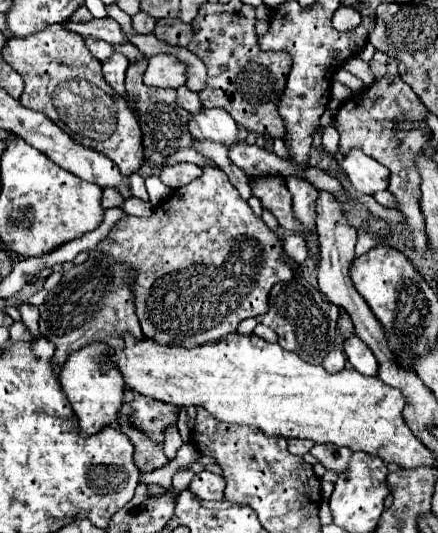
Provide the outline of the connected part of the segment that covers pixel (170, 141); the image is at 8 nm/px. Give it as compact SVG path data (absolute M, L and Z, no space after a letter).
M144 57L140 63L128 67L128 71L126 71L126 93L130 99L134 99L134 111L136 111L140 129L142 129L144 157L146 157L146 161L150 161L152 167L162 167L172 153L176 153L178 149L184 149L184 147L192 147L192 135L188 133L190 113L178 105L176 89L146 87L142 83L146 63L148 63L148 59Z

